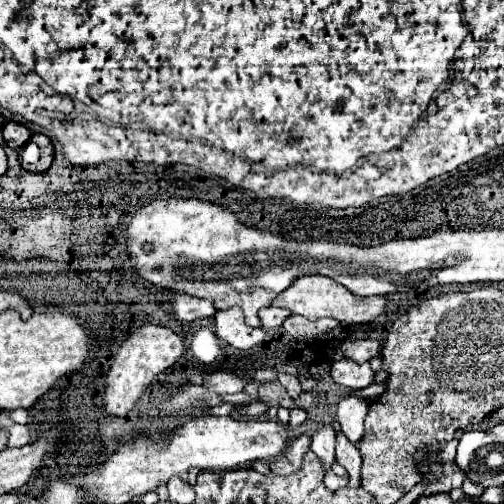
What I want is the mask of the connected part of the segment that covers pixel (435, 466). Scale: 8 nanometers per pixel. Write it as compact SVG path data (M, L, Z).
M459 441L438 442L430 448L418 448L414 460L418 460L418 472L422 472L424 482L428 482L422 496L450 492L452 488L462 488L464 474L454 470L454 452Z

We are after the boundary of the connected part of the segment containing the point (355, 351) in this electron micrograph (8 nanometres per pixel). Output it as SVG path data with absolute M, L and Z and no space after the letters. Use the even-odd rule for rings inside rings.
M356 340L348 348L344 348L344 356L354 362L368 362L370 358L380 354L380 342L378 340Z

